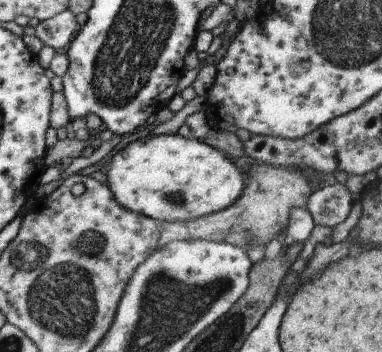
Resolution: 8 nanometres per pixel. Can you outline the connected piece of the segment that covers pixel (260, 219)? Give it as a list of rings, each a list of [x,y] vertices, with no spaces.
[[[253,164],[245,172],[245,186],[241,190],[241,196],[237,196],[235,204],[215,214],[207,214],[207,216],[193,218],[187,222],[163,222],[159,228],[157,248],[177,238],[217,240],[217,242],[227,242],[239,248],[247,248],[249,244],[259,244],[259,246],[267,244],[285,230],[289,210],[303,208],[311,192],[313,190],[309,186],[309,180],[299,168],[277,168],[269,164]]]

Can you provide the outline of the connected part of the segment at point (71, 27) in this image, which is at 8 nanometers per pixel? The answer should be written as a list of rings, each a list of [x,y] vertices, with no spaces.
[[[66,9],[52,18],[39,22],[34,28],[34,36],[43,45],[59,50],[71,42],[71,38],[77,34],[77,26],[79,24],[76,22],[75,14]]]

